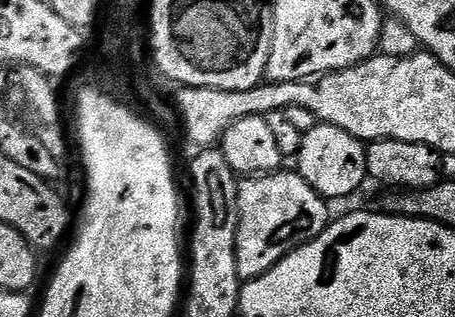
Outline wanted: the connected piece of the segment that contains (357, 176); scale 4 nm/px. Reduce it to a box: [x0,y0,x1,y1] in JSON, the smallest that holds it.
[295,122,367,201]

